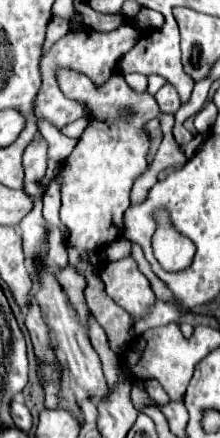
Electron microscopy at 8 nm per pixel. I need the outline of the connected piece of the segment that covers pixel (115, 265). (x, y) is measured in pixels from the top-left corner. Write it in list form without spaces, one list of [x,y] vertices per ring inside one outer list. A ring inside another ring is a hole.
[[[128,255],[124,259],[106,261],[100,269],[106,293],[124,307],[134,319],[140,319],[154,303],[154,291],[136,261]]]

